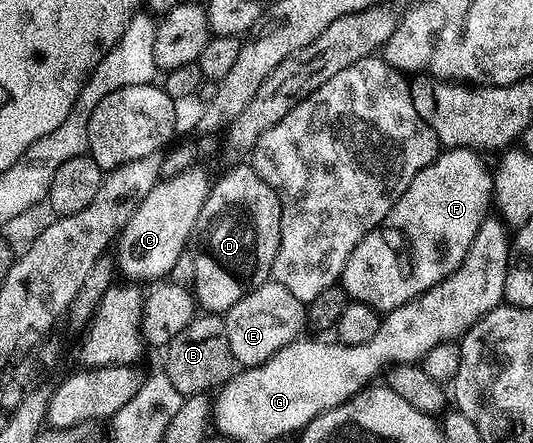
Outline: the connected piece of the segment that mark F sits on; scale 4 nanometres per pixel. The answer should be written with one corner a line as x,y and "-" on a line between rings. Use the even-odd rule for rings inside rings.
451,148
442,151
432,164
428,164
423,170
419,170
419,174
415,174
415,182
411,182
411,186
407,186
407,190
403,190
399,202
395,202
395,206
389,211
381,227
367,233
359,242
359,246
355,246
355,250
351,250
351,258
347,258
347,266
343,270
339,281
340,287
344,288
350,301
371,306
374,310
382,314
390,312
407,302
411,302
416,296
423,295
427,290
431,290
431,286
443,282
465,261
467,254
471,250
471,242
475,242
475,234
479,234
481,224
490,215
491,205
494,203
493,172
491,171
490,165
488,168
480,158
482,159
476,151
467,148

